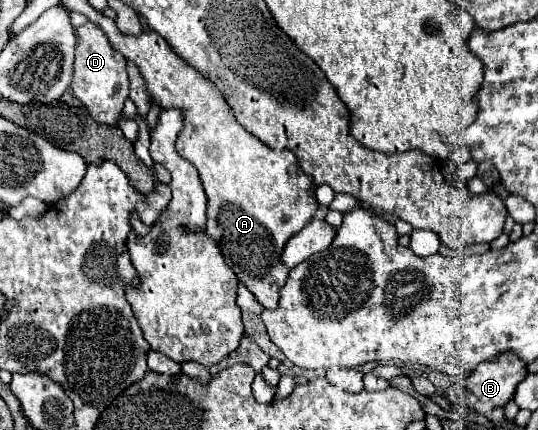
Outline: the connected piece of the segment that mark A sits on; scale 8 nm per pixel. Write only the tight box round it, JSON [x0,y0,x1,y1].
[113,33,317,309]

